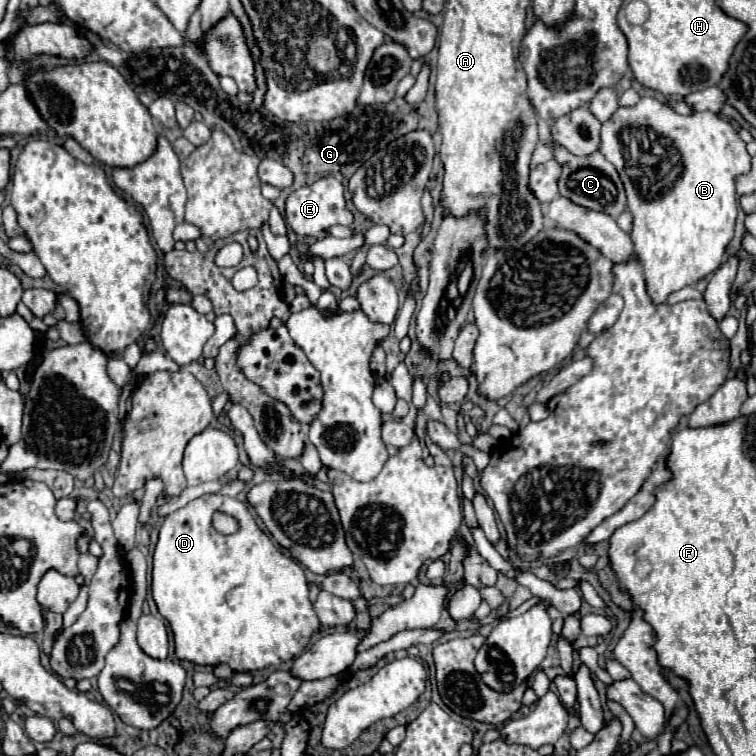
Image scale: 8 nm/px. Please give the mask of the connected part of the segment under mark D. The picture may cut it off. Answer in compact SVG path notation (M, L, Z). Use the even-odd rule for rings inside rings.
M220 493L202 495L164 517L152 561L152 597L160 615L168 619L172 627L176 657L198 665L228 663L234 671L258 671L280 665L298 657L310 637L320 629L300 565L286 557L256 525L246 503ZM216 511L232 515L240 529L232 535L218 533L212 525L212 515Z

